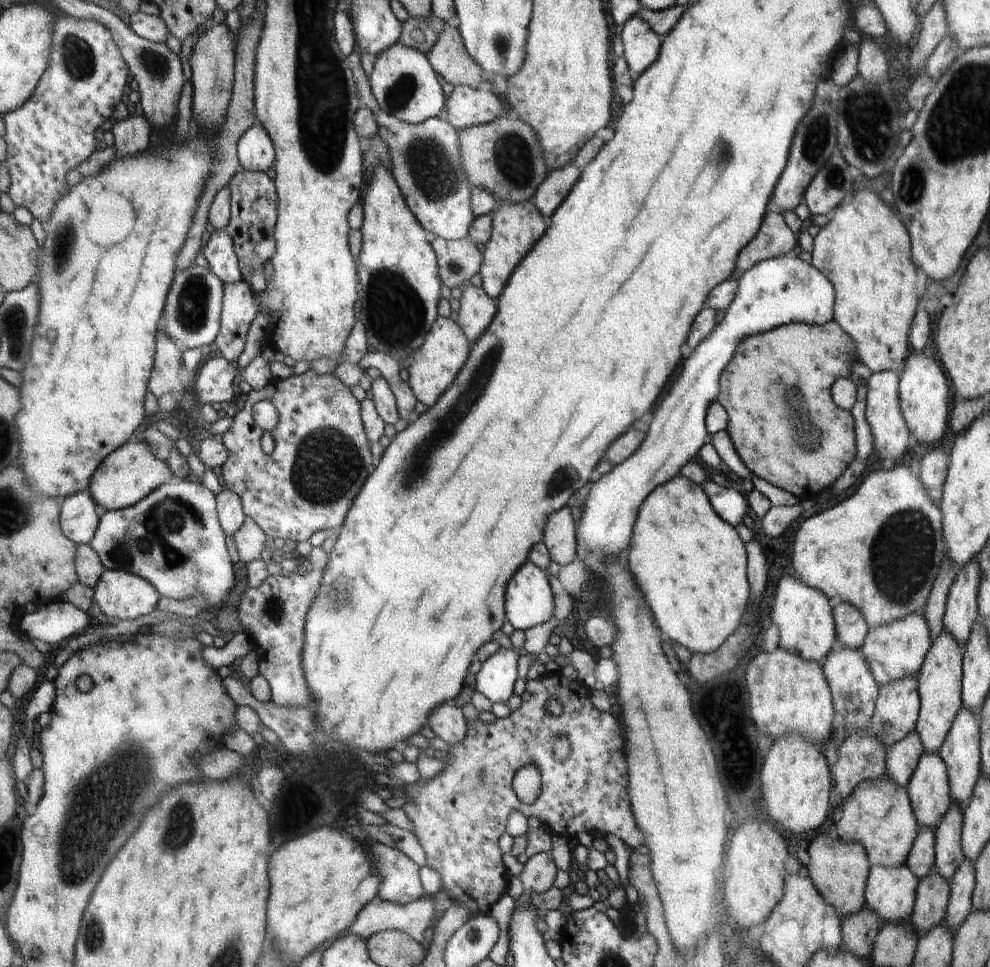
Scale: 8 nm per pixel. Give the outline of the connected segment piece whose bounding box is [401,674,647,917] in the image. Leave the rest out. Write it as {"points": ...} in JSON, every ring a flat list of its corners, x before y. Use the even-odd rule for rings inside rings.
{"points":[[562,674,546,675,538,679,526,679,526,692,521,694,521,705,510,713,506,718,496,718,493,723,486,723,477,718,476,720,466,719,466,738,460,742,460,744,452,744,449,746,447,756,442,761,445,763,444,768,437,775,432,778,420,778,417,782,411,785,406,785,406,802,402,806,401,810,406,812,406,816,412,822,414,826,414,836,420,843,420,846,426,853,426,865,430,866,433,870,438,872,442,880,442,891,446,892,450,899,456,904,456,906,465,906,471,916,487,916,490,914,490,906,504,894,506,890,506,866,502,862,502,854,500,854,499,838,506,832,506,816,510,810,514,808,520,808,520,811,530,814,540,820,542,825,546,825,551,830,551,834,556,836,565,836,567,838,576,837,578,832,588,832,589,834,606,836,608,834,614,834,618,836,624,844,634,851,647,841,645,832,638,827,637,820,633,814,633,804,631,802,631,795,629,788,629,778,626,778,626,764,624,764,624,756,620,754,622,752,622,746,624,746,624,740,622,740,622,732,620,732,620,726,618,722,610,716,609,712,606,714,600,714,592,702,590,702,589,687,580,684,580,680,570,680],[550,698,558,698,560,704,562,704,562,716,554,716,546,710,546,702],[524,766,534,766,538,772,540,772,540,778,542,780,542,790,540,796,536,798,536,802,532,804,524,804,520,800,516,800,514,796,513,780,514,775,520,768]]}

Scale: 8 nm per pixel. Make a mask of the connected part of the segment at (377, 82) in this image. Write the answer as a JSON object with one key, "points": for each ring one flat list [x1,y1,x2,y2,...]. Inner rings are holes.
{"points":[[400,40,384,53,377,55,374,70,368,77,368,82,377,98,378,106,383,111,395,115,397,119,412,124,440,116,440,110,444,110,446,100,444,100,444,92,438,82,438,76,432,67,432,63,428,62,424,54,420,54,420,50,402,46]]}

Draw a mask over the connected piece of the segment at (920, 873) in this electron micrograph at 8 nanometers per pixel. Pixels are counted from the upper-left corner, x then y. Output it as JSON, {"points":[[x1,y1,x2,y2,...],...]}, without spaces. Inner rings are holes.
{"points":[[935,828,920,829,905,864,919,879,928,876,928,872,935,865]]}

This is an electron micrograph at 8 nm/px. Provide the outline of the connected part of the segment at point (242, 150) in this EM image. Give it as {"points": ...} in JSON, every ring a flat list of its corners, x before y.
{"points":[[251,126,238,141,240,168,266,172,275,162,275,150,265,127]]}

